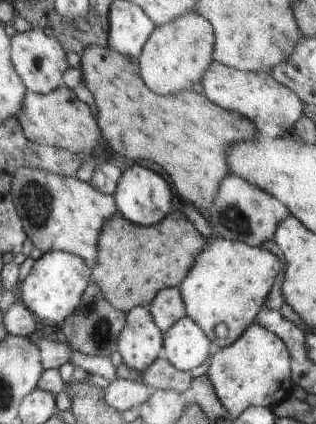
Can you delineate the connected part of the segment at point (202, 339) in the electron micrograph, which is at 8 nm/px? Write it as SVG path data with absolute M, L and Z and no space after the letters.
M186 316L164 333L163 349L166 359L176 369L190 372L208 357L210 341L202 328Z

